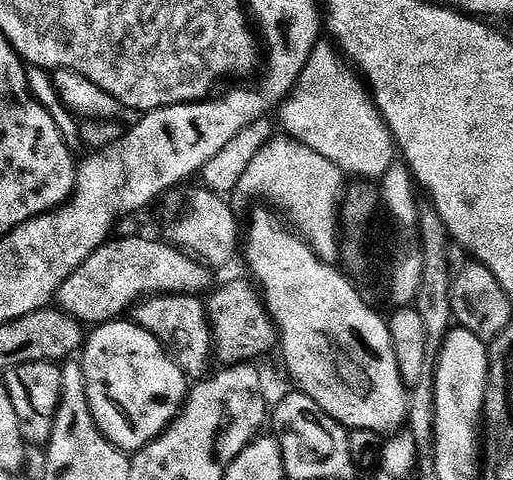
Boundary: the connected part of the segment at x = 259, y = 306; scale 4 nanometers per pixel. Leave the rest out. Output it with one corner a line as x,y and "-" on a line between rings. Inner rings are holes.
248,281
225,282
204,299
205,316
211,331
211,346
221,364
245,364
276,347
279,336
268,311
-
214,293
214,294
213,294
-
213,294
213,295
212,295

